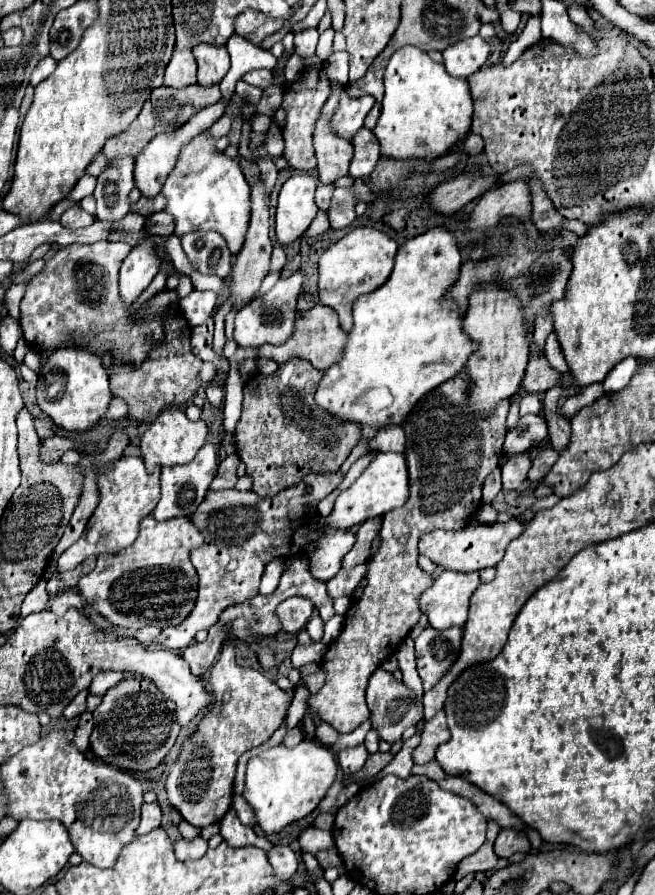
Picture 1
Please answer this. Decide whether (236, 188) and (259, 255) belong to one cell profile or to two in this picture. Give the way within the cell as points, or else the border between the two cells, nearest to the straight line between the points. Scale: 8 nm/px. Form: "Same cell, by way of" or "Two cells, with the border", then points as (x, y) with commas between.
Two cells, with the border (233, 257), (237, 256), (238, 252), (241, 252), (242, 244), (244, 244), (245, 242), (246, 232), (249, 228), (251, 208), (251, 185)

